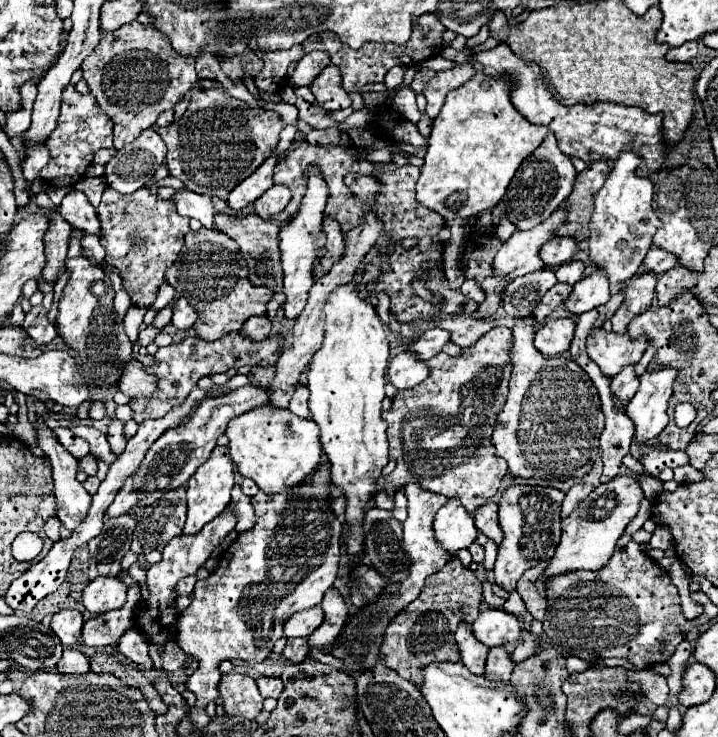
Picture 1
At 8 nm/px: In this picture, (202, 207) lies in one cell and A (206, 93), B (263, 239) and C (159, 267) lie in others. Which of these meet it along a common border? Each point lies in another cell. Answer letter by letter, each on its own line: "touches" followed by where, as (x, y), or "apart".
A: touches (205, 194)
B: touches (230, 215)
C: touches (177, 211)

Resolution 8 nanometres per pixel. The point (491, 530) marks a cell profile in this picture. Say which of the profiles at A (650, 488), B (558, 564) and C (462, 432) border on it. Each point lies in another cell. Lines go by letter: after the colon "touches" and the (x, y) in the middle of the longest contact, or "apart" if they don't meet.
A: apart
B: apart
C: touches (479, 506)

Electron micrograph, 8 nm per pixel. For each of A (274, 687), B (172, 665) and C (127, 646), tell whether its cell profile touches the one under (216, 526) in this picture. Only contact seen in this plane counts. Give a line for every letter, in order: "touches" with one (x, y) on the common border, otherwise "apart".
A: apart
B: touches (166, 643)
C: touches (143, 632)

